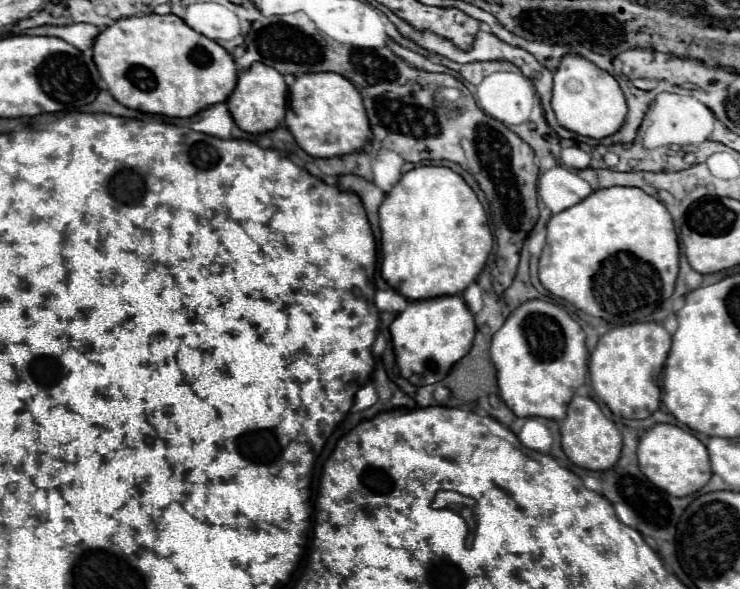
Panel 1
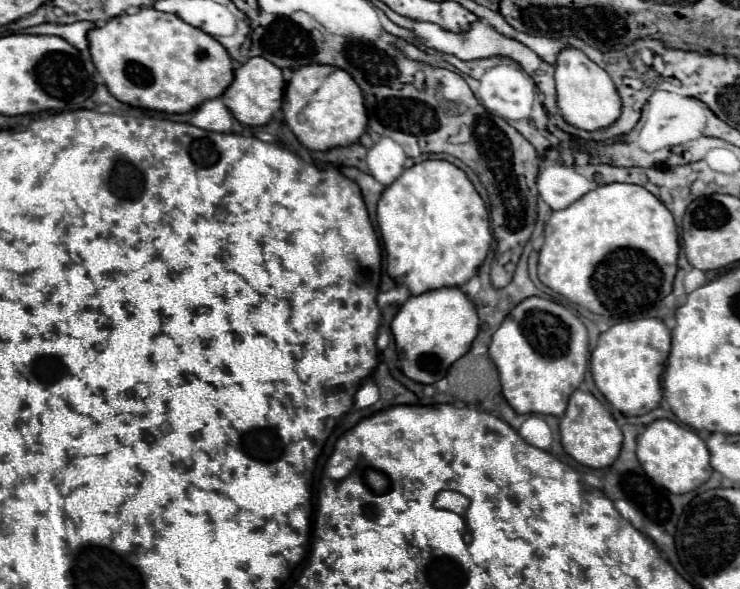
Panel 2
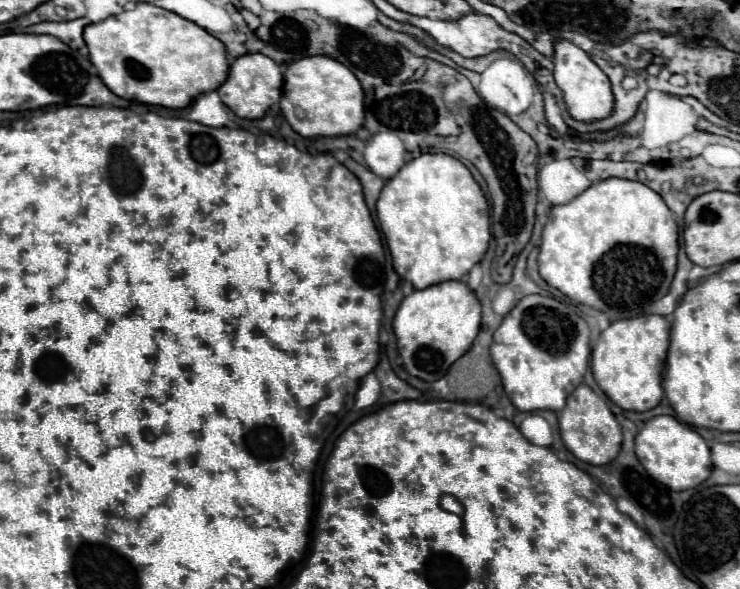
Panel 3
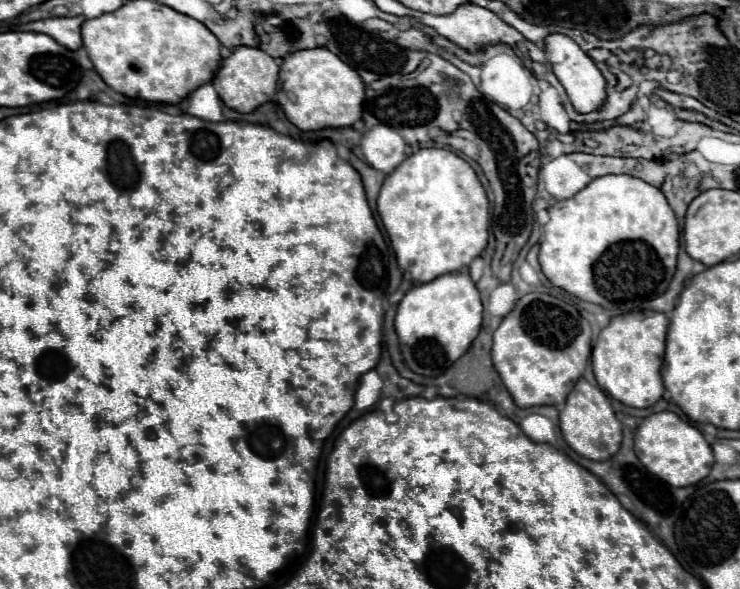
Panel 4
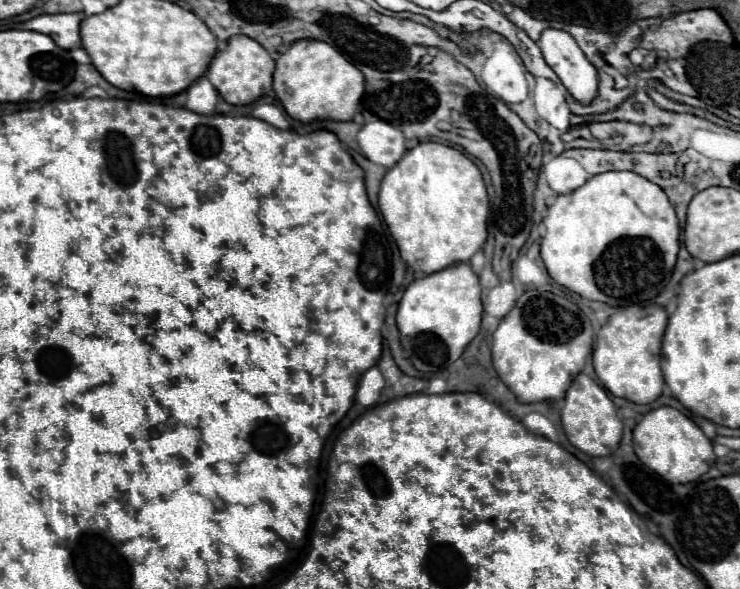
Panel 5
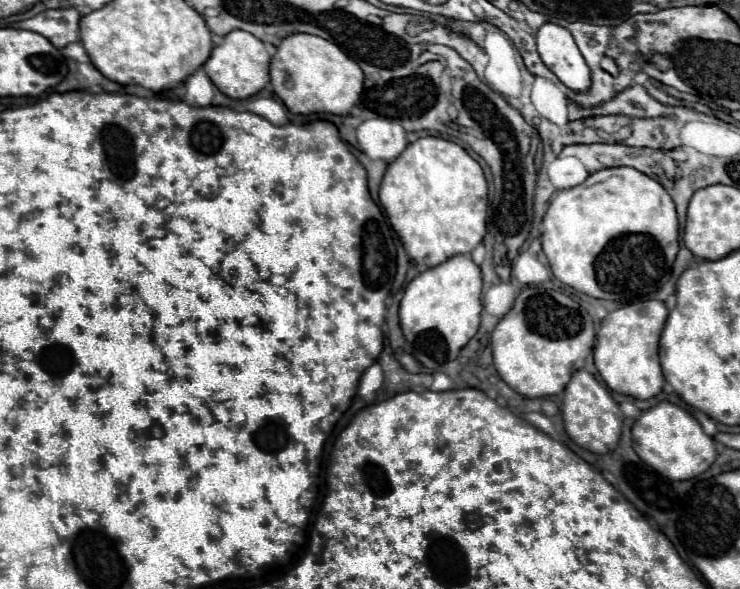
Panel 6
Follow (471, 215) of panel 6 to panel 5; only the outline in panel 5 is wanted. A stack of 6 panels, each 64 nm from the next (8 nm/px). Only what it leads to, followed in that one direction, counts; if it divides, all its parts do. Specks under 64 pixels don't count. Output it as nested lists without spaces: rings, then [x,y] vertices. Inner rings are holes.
[[[420,142],[410,148],[394,168],[386,172],[382,178],[380,194],[378,194],[380,212],[394,236],[402,260],[416,274],[434,272],[434,268],[446,268],[446,264],[454,264],[454,260],[470,260],[486,240],[486,220],[488,220],[488,194],[482,172],[478,166],[464,156],[458,148],[438,144],[438,142]]]

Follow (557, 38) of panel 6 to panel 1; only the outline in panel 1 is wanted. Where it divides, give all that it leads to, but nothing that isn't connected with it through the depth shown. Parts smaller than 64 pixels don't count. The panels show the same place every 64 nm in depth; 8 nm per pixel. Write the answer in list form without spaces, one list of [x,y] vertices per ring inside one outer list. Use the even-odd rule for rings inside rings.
[[[578,54],[562,56],[560,66],[554,72],[552,108],[564,128],[592,138],[610,136],[610,132],[616,132],[626,118],[626,100],[614,76]]]

